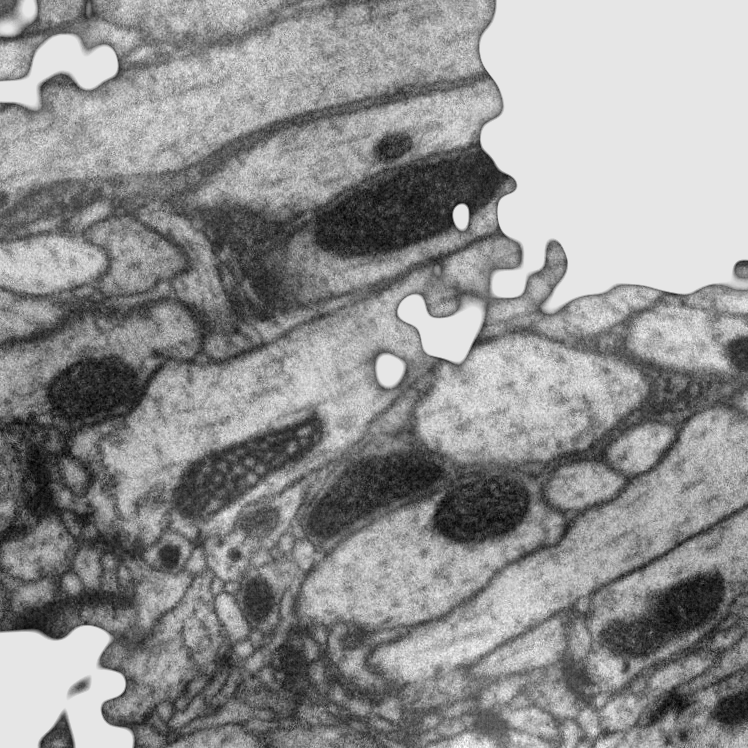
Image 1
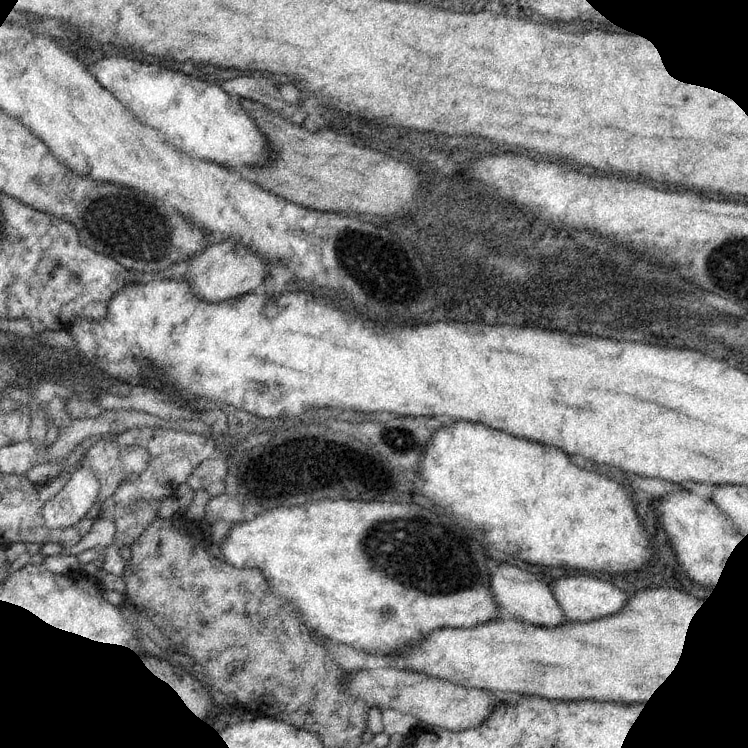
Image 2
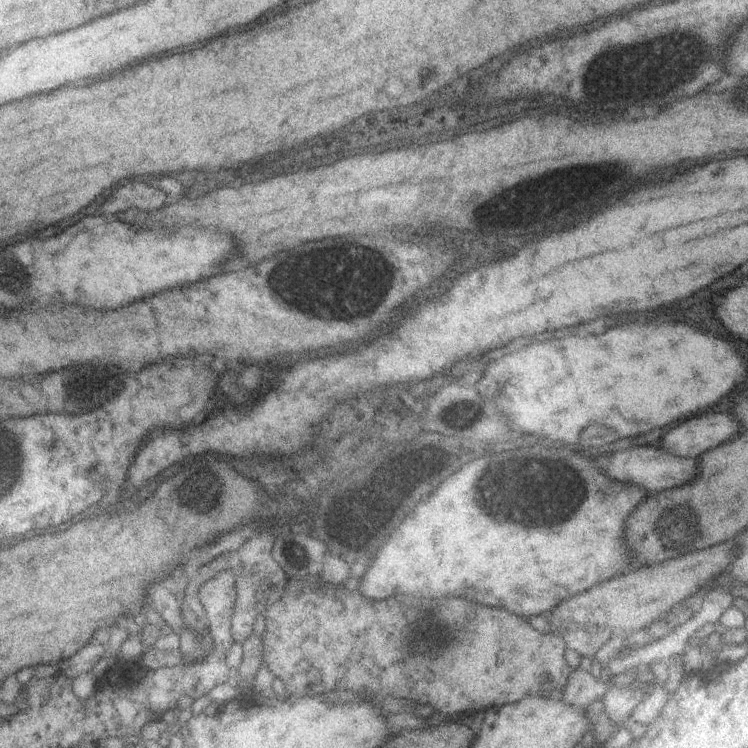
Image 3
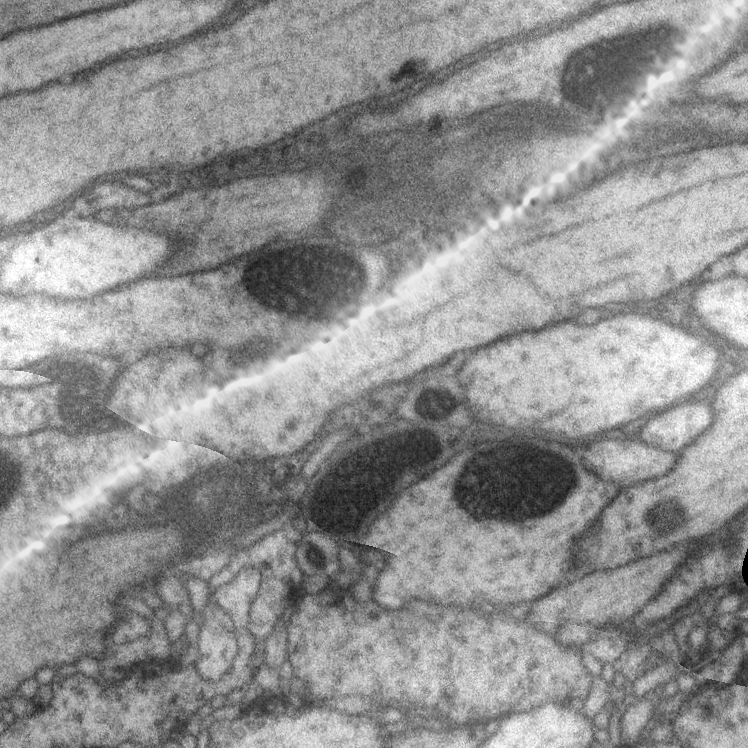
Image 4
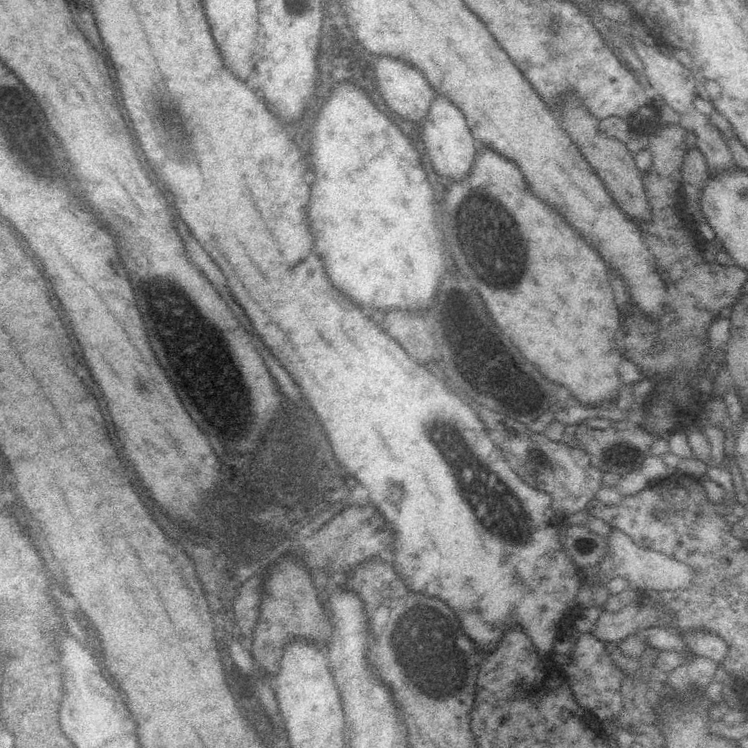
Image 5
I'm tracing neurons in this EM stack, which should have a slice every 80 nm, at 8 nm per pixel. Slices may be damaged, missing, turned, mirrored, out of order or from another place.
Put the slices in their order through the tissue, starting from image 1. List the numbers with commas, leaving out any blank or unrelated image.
1, 5, 2, 4, 3

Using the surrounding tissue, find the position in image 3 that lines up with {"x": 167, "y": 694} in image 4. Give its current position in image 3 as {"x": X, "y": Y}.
{"x": 145, "y": 692}

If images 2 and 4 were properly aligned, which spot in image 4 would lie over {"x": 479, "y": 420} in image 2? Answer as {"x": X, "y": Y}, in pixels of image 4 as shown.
{"x": 478, "y": 343}

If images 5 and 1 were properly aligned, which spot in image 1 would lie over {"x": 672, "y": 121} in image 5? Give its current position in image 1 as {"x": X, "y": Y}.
{"x": 580, "y": 706}

